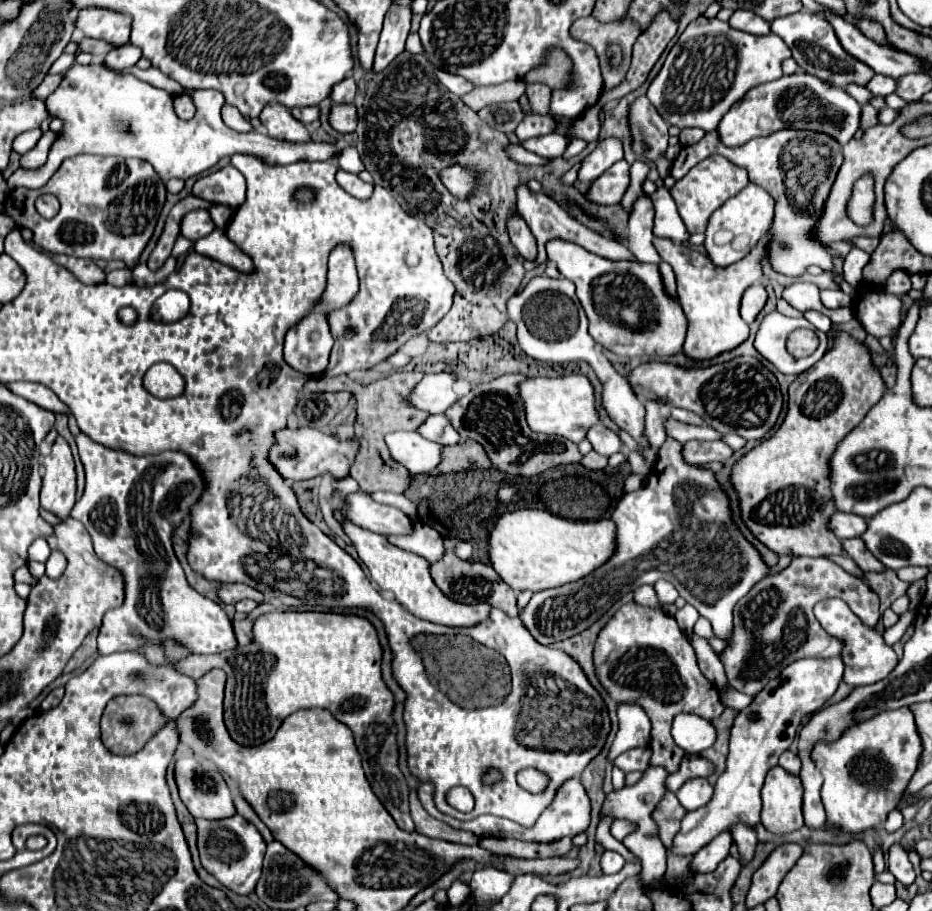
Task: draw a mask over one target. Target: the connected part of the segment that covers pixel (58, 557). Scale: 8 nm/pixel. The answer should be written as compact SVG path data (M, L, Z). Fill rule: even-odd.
M53 551L51 557L49 557L49 561L47 561L47 571L45 571L45 575L47 575L49 579L59 579L59 577L63 575L63 571L65 571L65 565L67 565L67 561L63 559L63 555L57 553L57 551Z

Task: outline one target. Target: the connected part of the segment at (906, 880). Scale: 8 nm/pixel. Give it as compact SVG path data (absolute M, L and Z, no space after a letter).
M895 843L887 851L887 869L897 875L897 881L904 885L910 885L915 881L915 871L911 867L911 861L907 859L907 851L901 843Z

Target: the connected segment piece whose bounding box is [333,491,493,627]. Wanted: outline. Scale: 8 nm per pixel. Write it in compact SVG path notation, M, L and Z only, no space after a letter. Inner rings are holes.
M339 491L333 493L335 497L335 507L333 507L333 515L335 519L341 523L343 531L347 533L347 537L353 541L357 553L359 553L359 559L367 565L373 581L385 589L385 591L391 591L395 595L395 599L407 609L411 611L413 615L421 617L421 619L427 619L431 623L439 623L439 625L445 625L445 627L473 627L473 625L479 625L481 621L485 621L491 613L491 605L489 603L475 603L475 605L463 605L463 603L455 603L451 599L447 599L439 589L437 585L433 583L431 575L429 575L429 561L415 555L415 553L409 553L405 549L399 549L395 545L391 545L383 535L379 533L373 533L373 531L367 531L359 525L353 525L349 519L345 519L345 515L341 513L343 511L343 505L345 505L345 495L341 495Z

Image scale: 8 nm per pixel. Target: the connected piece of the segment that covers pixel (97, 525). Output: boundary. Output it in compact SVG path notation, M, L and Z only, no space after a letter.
M83 433L77 435L77 447L87 485L83 497L69 515L85 525L97 557L119 569L125 583L123 605L107 611L99 627L99 655L143 649L151 663L165 663L159 645L159 639L165 637L173 637L199 655L237 649L231 619L219 603L189 587L171 547L173 529L189 515L191 505L195 505L203 493L201 471L195 463L185 453L173 451L155 457L135 457L123 451L111 451Z

